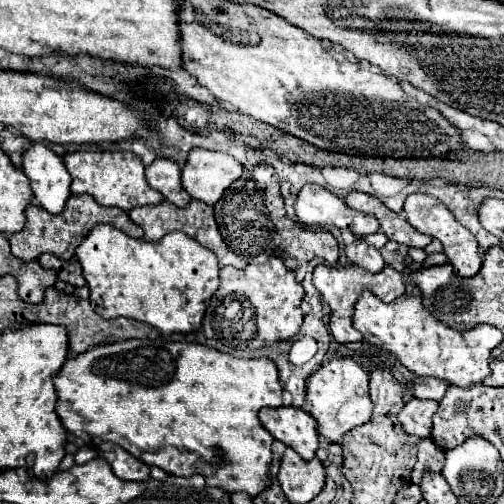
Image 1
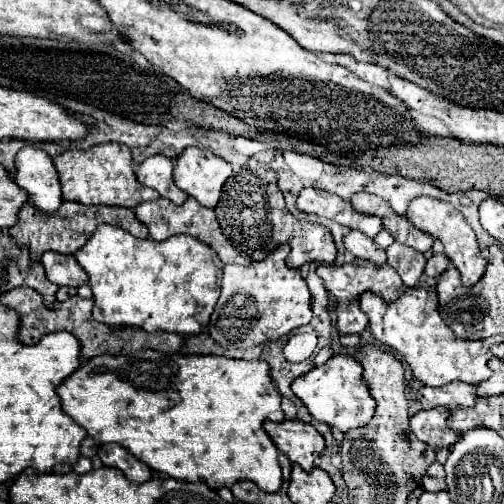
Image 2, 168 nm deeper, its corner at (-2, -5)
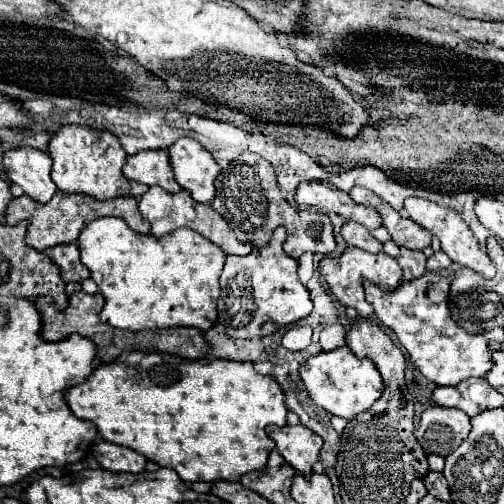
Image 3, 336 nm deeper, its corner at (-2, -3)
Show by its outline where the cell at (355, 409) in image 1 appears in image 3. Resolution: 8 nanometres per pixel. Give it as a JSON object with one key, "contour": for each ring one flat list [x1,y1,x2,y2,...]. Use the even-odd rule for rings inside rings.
{"contour":[[348,346,336,348,332,352,320,352,316,358,310,358,304,366,300,366,300,378,306,386,310,400,316,406,344,420,354,420,358,414,370,410,384,390,376,366,368,360,356,358,356,354]]}

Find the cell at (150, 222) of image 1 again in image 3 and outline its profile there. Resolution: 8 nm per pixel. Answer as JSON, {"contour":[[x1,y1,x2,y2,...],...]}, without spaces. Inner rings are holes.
{"contour":[[148,188,148,192,138,202,138,208,140,208,142,216,152,224,152,234,158,236,158,238,166,236,166,234,170,234,178,228,192,228,192,230,200,232,204,238,208,238,210,242,214,242,216,246,220,246,224,250,224,254,246,256,254,250,252,246,240,246,240,240,228,228,228,222,220,214,216,214,210,204,194,202,192,196,186,190,182,190,180,194,168,194,162,188]]}

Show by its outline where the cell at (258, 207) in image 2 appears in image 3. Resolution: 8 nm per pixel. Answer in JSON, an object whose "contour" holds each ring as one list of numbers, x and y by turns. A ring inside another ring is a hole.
{"contour":[[244,152,238,158,234,158,228,164,222,164,222,172,232,178,232,188,228,192,216,192,216,198,212,202,212,208,228,220,228,226,240,238,240,242,250,242,256,248,262,248,270,242,274,230,278,226,284,226,288,230,288,256,300,258,304,252,320,252,330,254,336,248,334,234,332,234,332,222,326,214,308,212,308,210,296,210,286,200,282,190,276,184,274,166,258,156]]}

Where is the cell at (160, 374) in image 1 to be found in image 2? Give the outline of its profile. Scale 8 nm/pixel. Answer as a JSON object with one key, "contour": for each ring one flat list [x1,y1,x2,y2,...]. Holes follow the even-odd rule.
{"contour":[[140,350,134,356,96,356,90,358,80,370,76,370,72,376,68,376,60,386,58,386,58,396,62,400,62,410,74,420,78,422,82,428,86,428,88,436,94,438,96,444,108,444,108,442,116,442,120,446,124,446,128,452,132,452,138,460,144,460,144,464,148,464,152,470,164,472,176,480,184,480,184,482,204,482,208,484,208,488,218,490,218,488,230,488,232,484,236,484,238,480,252,480,254,484,258,484,258,488,262,488,264,492,276,492,280,490,282,484,282,472,280,472,280,464,276,460,278,450,274,446,274,442,270,440,270,436,266,436,266,430,262,428,264,420,272,420,272,422,282,422,284,420,284,412,280,408,280,392,278,388,272,384,270,378,270,368,268,362,264,360,232,360,232,358,224,358,224,356,182,356,182,354,164,354,164,352,156,352,156,350]]}

